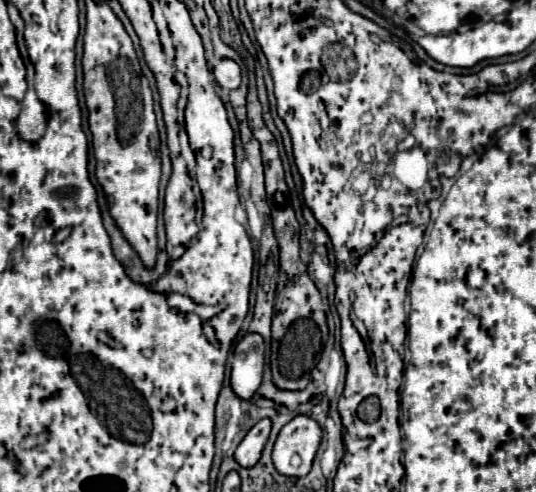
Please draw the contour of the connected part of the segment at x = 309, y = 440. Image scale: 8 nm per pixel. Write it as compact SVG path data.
M295 416L287 422L273 446L273 464L283 476L307 476L321 444L321 426L309 416Z

